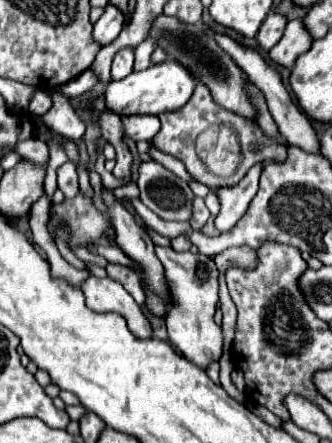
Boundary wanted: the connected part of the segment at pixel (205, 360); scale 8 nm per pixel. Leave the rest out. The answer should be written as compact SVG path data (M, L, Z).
M156 246L156 256L160 258L166 280L170 284L172 306L166 314L168 338L184 358L188 358L198 368L206 370L212 362L218 362L222 356L223 336L221 327L214 321L214 306L218 302L218 268L210 256L192 254L192 252L174 252L172 248Z

